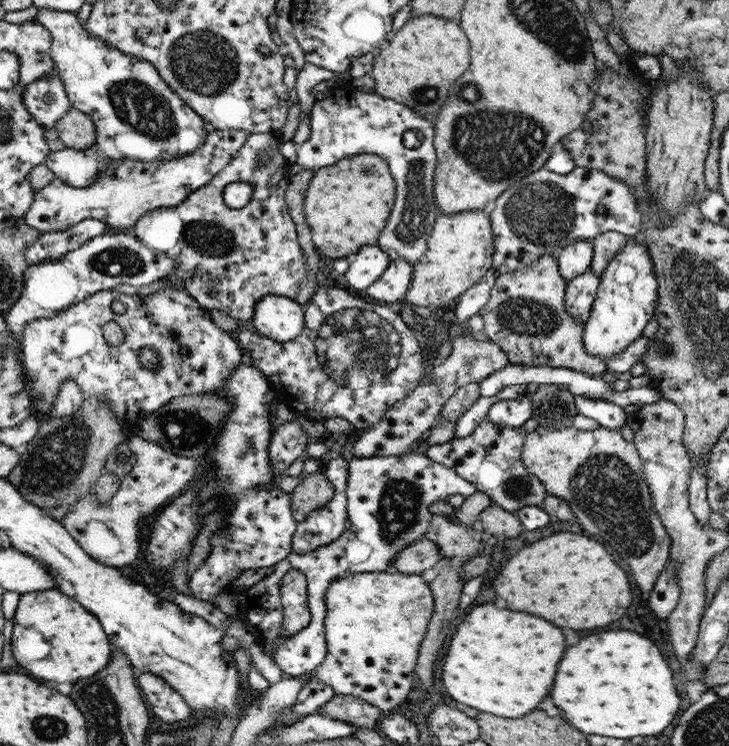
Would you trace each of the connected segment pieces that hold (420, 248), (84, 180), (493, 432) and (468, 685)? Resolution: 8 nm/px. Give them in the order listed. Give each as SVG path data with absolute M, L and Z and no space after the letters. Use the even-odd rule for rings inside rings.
M350 82L335 86L322 100L315 101L309 119L311 135L305 143L296 146L296 163L303 167L303 170L316 172L322 166L336 164L344 156L360 153L376 154L388 162L390 175L396 184L396 200L377 245L390 257L390 262L406 259L414 264L426 253L432 224L442 213L433 192L437 161L433 120L376 92L362 91ZM408 130L422 132L423 140L420 146L404 147L402 136Z
M42 7L38 9L35 19L41 21L53 35L52 55L57 61L60 80L64 82L64 90L70 104L80 112L91 116L94 124L97 125L97 140L83 153L66 150L50 151L44 164L56 178L64 180L75 188L88 188L97 183L97 176L101 175L103 168L109 168L111 164L118 164L121 160L173 160L180 156L193 155L194 151L205 142L205 119L187 101L182 100L169 84L166 84L160 70L150 61L112 47L86 29L84 22L78 19L75 12Z
M484 419L467 438L430 445L425 455L434 462L454 469L464 480L474 484L478 491L484 492L492 504L512 513L518 508L536 506L548 495L542 481L522 463L522 448L527 434L522 425L506 427Z
M492 604L476 606L466 614L466 620L458 624L442 666L442 682L446 686L446 692L456 702L502 718L522 718L524 714L538 708L538 704L548 696L564 652L566 640L562 636L562 630L550 622L526 612L500 610Z

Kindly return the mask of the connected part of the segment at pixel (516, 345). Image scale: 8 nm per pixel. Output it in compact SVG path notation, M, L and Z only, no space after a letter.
M542 254L530 267L522 267L514 271L508 271L499 276L492 285L487 304L479 314L484 321L484 328L478 337L484 337L498 344L510 363L528 366L550 366L561 369L572 369L589 375L597 376L607 371L606 362L598 362L596 355L585 350L582 341L584 324L578 323L565 308L565 291L567 281L560 274L558 261L555 256Z

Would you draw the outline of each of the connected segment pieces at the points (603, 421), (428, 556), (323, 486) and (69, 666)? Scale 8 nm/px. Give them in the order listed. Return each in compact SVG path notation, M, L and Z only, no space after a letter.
M575 395L575 398L578 413L596 419L603 427L620 429L627 423L629 414L617 404L584 395Z
M424 538L398 552L398 556L390 566L395 572L420 575L424 570L434 568L440 560L442 560L442 551L438 543Z
M316 472L304 477L290 493L296 521L306 520L311 512L326 506L334 498L334 492L334 485L325 474Z
M58 588L20 595L12 623L14 623L14 658L34 678L56 684L74 684L78 682L78 678L90 678L100 670L104 670L112 658L110 638L102 630L98 618L92 612L88 612L79 601L74 600L74 597L60 592Z

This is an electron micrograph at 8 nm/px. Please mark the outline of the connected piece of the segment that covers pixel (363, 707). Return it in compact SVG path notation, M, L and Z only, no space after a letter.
M335 694L317 714L330 720L342 720L360 728L376 729L384 713L376 706L352 695Z

